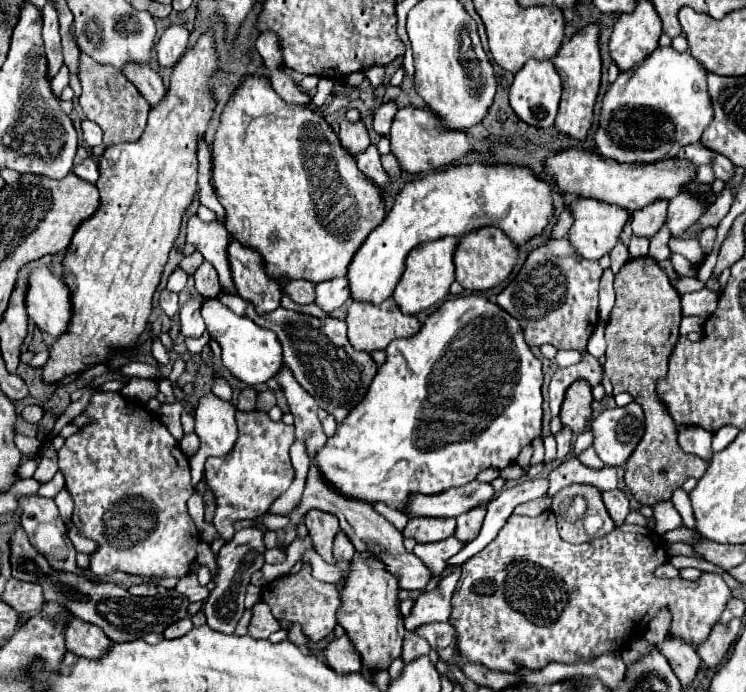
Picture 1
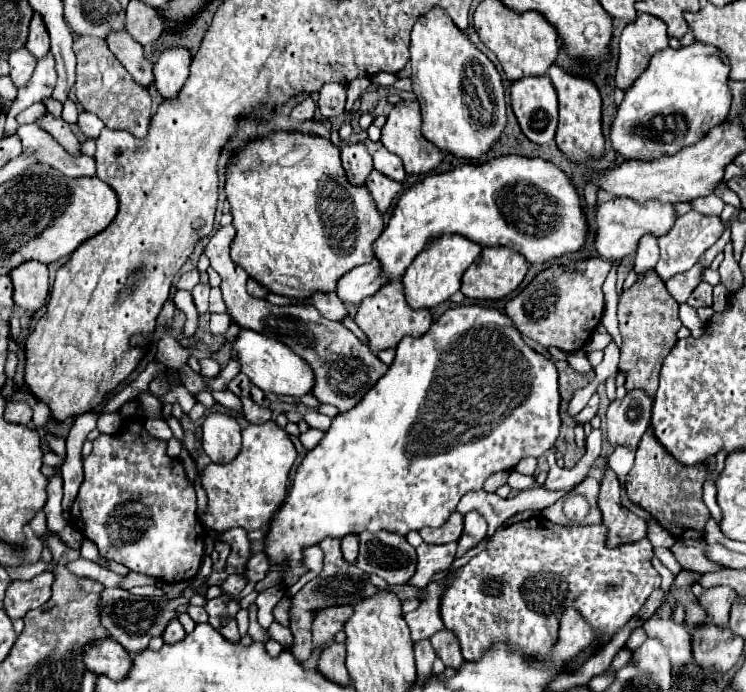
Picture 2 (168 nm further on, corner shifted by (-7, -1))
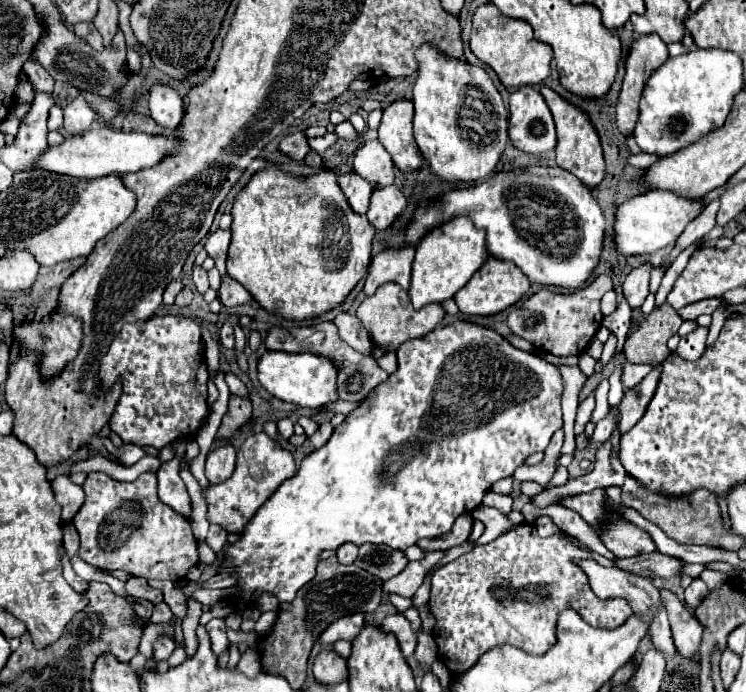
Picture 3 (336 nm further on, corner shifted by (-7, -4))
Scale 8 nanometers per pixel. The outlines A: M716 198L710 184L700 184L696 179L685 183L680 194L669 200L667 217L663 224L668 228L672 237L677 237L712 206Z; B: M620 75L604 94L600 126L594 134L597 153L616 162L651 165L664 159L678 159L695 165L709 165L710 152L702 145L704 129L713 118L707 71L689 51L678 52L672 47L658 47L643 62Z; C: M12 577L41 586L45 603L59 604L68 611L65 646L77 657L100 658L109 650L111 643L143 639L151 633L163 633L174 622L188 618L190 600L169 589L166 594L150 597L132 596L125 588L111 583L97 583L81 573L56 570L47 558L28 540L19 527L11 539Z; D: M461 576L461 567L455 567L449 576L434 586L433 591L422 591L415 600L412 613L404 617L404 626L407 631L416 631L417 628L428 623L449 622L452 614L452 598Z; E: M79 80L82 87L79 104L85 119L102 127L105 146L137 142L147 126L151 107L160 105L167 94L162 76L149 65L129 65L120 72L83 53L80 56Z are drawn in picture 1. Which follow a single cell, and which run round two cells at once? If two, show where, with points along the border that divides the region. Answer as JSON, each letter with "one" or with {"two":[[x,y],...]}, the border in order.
{"A":{"two":[[681,191],[683,190],[693,196],[699,196],[704,201],[706,209]]},"B":{"two":[[700,141],[684,145],[674,156],[675,158]]},"C":{"two":[[70,616],[75,615],[93,623],[111,642]]},"D":"one","E":{"two":[[123,72],[123,75],[136,88],[150,107]]}}

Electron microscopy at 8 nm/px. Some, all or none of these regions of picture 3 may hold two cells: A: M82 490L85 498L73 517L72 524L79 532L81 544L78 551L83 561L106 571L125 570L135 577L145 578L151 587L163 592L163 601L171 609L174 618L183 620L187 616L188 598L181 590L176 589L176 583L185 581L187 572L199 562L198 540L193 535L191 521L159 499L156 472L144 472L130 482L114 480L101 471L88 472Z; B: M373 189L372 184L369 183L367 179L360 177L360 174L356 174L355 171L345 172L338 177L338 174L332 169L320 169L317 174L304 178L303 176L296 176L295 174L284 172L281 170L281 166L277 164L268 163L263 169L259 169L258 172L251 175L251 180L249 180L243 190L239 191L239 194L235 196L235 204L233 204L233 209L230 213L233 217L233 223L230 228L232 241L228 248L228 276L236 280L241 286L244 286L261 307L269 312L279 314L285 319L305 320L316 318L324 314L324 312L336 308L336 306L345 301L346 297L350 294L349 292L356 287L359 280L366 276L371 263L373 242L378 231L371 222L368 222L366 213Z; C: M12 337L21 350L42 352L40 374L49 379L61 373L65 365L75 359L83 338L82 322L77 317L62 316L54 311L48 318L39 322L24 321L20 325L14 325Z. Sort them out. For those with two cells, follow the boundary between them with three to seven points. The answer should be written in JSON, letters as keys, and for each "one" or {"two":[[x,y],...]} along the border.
{"A":{"two":[[148,581],[150,579],[158,579],[170,580],[175,583]]},"B":{"two":[[338,177],[339,189],[346,198],[347,203],[357,213],[365,215]]},"C":"one"}

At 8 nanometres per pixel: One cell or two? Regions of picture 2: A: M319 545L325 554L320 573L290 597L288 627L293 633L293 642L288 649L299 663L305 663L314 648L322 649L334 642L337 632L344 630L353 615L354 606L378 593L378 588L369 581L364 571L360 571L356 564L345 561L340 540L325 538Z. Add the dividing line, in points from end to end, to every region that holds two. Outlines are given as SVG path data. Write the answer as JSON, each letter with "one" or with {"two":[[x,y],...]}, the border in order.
{"A":{"two":[[353,606],[333,605],[319,610],[314,615],[311,622],[311,643],[314,647]]}}

